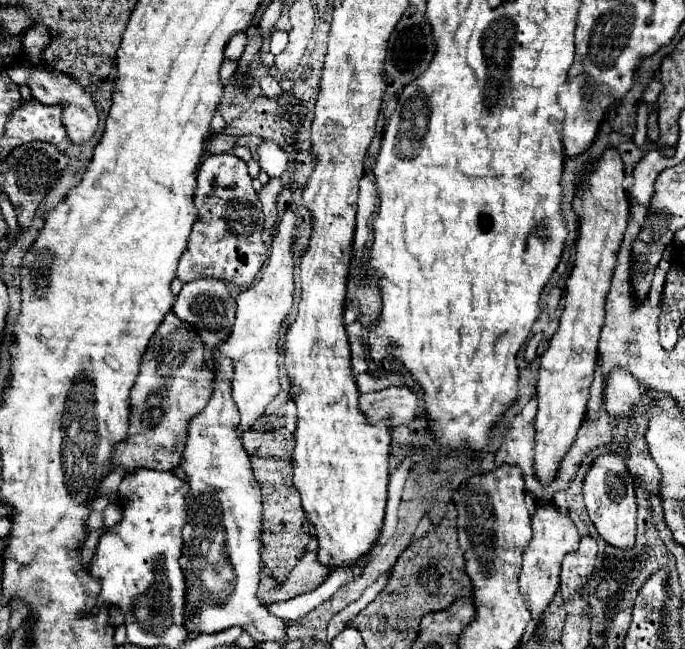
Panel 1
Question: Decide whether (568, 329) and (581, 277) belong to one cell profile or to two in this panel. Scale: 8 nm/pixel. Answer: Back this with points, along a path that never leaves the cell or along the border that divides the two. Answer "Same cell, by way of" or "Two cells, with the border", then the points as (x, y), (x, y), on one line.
Same cell, by way of (572, 303)

